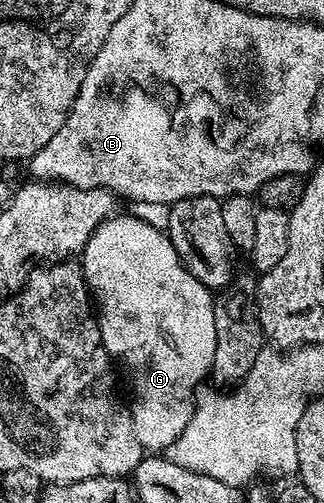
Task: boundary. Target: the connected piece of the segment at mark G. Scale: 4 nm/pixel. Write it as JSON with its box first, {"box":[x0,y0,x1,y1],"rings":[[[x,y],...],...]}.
{"box":[81,214,217,452],"rings":[[[121,214],[118,216],[109,216],[95,229],[93,236],[89,236],[89,240],[85,244],[81,255],[81,265],[83,275],[87,281],[87,288],[91,291],[94,305],[97,307],[97,321],[99,323],[103,346],[112,359],[120,358],[131,369],[131,382],[135,385],[135,399],[129,402],[131,419],[133,420],[133,432],[143,446],[144,451],[163,452],[166,451],[167,446],[173,440],[177,440],[181,436],[181,432],[185,432],[185,424],[189,424],[189,420],[195,411],[195,403],[197,401],[195,389],[203,381],[208,381],[211,367],[213,366],[213,348],[217,348],[215,300],[212,291],[207,289],[206,284],[192,270],[184,266],[183,259],[180,258],[177,248],[171,243],[171,239],[167,237],[166,233],[160,227],[158,230],[153,223],[146,222],[143,218],[130,218],[127,214]]]}

